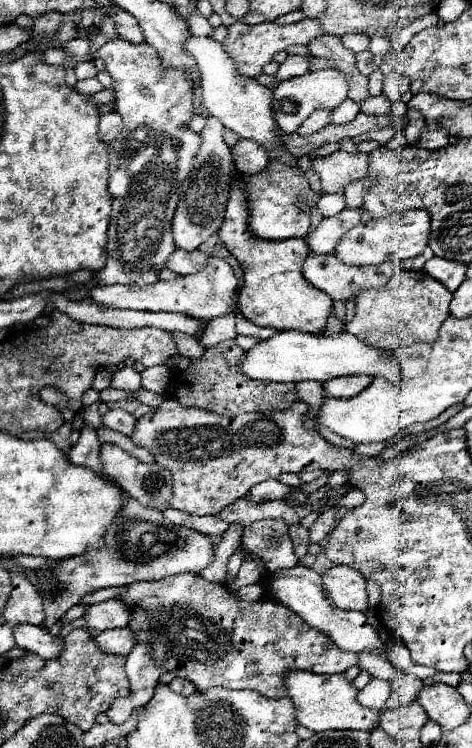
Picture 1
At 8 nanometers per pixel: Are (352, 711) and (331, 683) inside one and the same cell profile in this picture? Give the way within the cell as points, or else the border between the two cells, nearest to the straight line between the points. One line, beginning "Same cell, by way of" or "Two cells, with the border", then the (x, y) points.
Same cell, by way of (343, 695)

